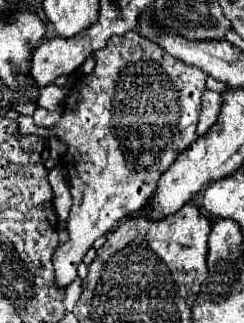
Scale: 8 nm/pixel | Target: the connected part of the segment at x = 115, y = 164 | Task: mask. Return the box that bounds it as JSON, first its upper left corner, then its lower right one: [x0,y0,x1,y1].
[19,31,208,287]

